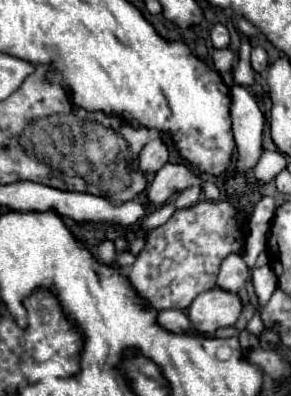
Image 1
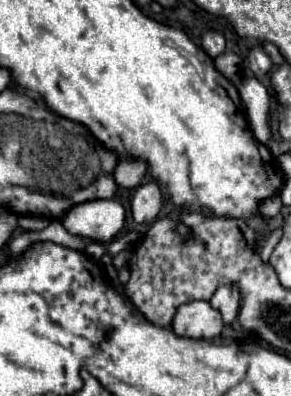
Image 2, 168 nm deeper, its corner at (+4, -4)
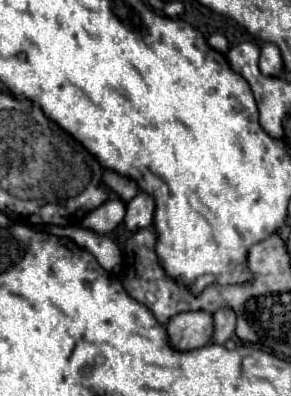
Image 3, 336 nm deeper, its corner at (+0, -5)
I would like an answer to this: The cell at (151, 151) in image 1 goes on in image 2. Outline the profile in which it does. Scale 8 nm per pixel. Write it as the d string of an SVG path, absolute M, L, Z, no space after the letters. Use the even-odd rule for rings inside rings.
M122 158L114 170L114 178L122 188L136 188L144 182L148 164L138 158Z

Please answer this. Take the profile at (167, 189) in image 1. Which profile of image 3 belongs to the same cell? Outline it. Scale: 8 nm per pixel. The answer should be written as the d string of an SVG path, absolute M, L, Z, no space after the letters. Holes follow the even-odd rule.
M138 193L128 205L126 205L126 217L124 217L124 225L130 231L138 231L138 229L146 229L152 225L154 219L154 201L150 195L146 193Z

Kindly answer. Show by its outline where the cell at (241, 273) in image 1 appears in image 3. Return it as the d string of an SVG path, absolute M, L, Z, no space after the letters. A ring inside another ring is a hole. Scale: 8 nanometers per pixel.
M228 307L218 309L214 315L214 333L212 333L212 343L226 343L232 335L234 335L234 327L236 327L236 313Z

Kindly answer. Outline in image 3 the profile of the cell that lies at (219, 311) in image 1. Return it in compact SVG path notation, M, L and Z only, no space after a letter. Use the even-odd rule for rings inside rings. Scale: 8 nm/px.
M206 311L178 313L166 325L170 347L176 351L192 351L210 343L212 337L212 315Z

